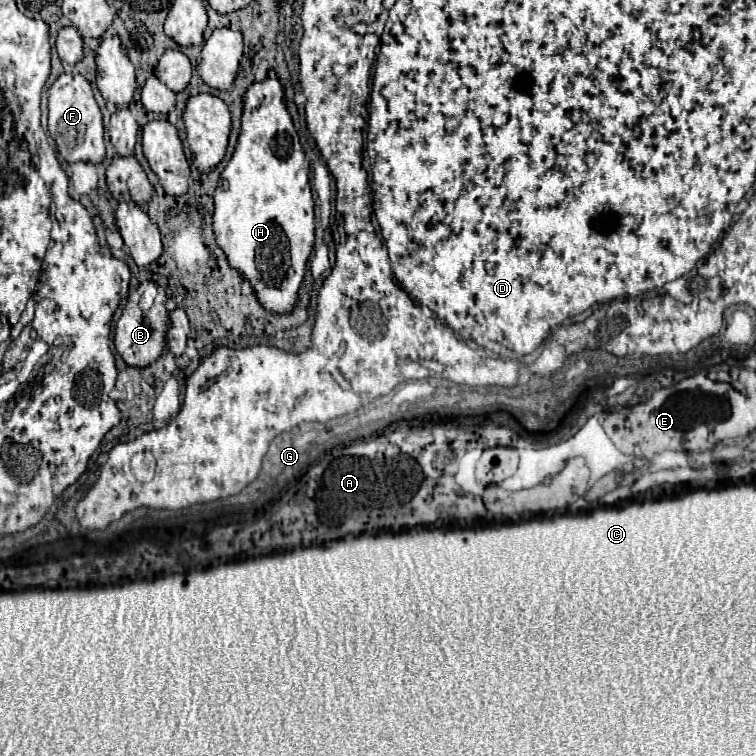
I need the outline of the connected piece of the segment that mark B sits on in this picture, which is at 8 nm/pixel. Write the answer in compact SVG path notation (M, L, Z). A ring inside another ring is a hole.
M155 281L141 283L137 291L129 295L115 327L115 349L125 359L127 365L147 367L161 355L165 347L165 333L167 333L165 301L167 301L165 289L159 287Z

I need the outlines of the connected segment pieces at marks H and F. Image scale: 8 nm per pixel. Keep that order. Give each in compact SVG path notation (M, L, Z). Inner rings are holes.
M271 75L255 81L243 95L243 121L235 153L221 173L219 187L215 189L215 213L213 231L217 245L225 251L231 267L247 277L257 293L257 299L265 309L275 313L287 313L295 307L299 287L305 275L307 257L313 251L313 193L309 187L309 161L305 159L299 135L293 127L293 119L285 105L285 89L279 77ZM255 271L259 271L261 281L255 281Z
M63 73L49 87L49 133L65 161L101 163L105 157L103 121L89 81L79 73Z

